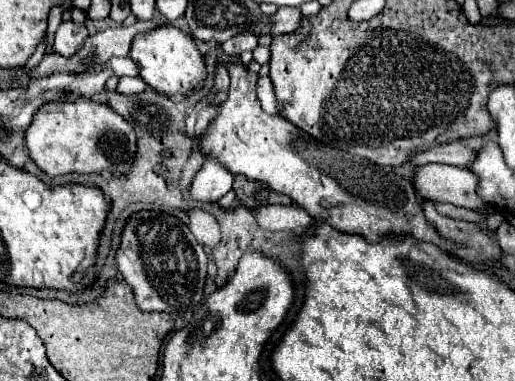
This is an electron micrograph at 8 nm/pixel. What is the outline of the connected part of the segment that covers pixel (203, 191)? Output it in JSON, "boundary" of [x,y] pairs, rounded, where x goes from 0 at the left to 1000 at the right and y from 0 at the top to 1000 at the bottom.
{"boundary":[[[400,423],[373,480],[373,517],[384,528],[423,528],[450,496],[454,459],[419,423]]]}

